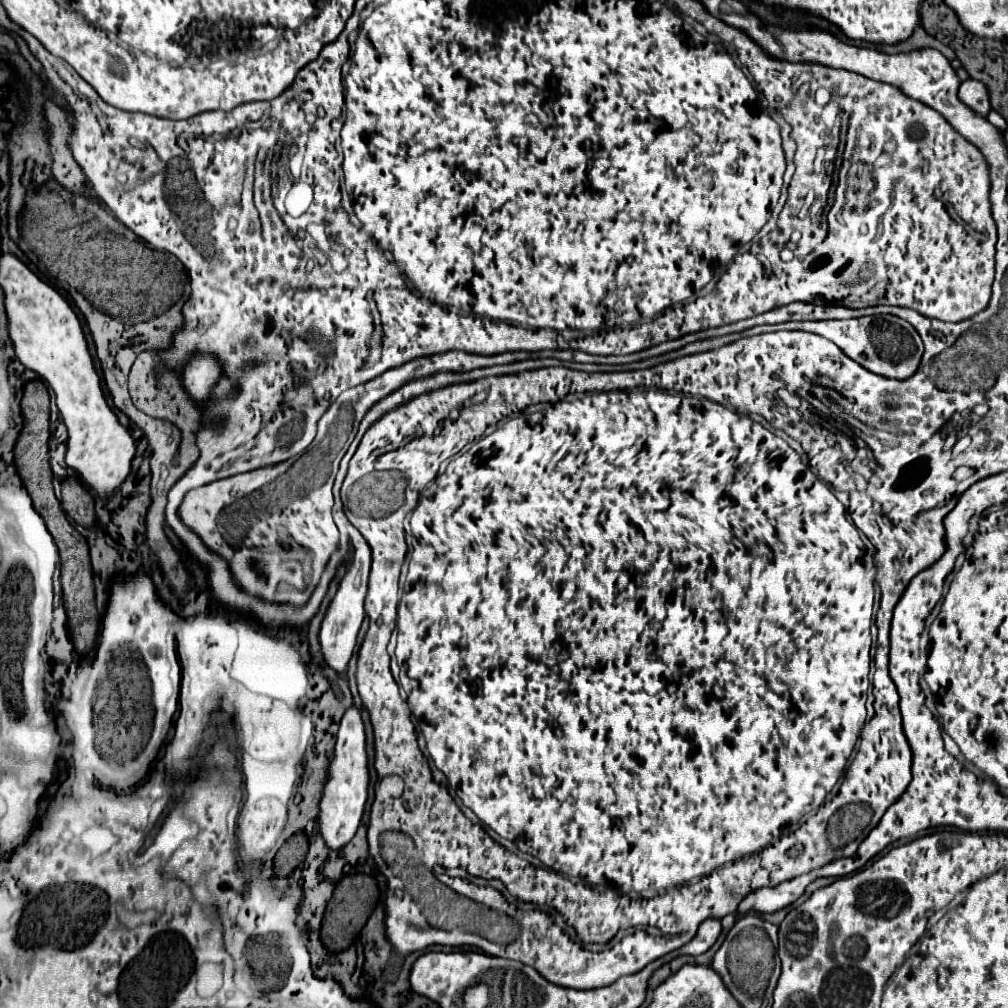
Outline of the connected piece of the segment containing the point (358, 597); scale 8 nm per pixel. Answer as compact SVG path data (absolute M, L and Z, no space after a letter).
M347 524L347 534L349 534L349 542L353 546L352 561L347 568L347 572L343 577L339 588L331 601L325 618L321 624L321 650L325 656L325 662L335 668L339 674L347 668L355 642L357 642L357 632L361 628L361 622L365 618L365 610L363 610L363 602L365 602L365 594L367 594L367 580L369 580L369 570L371 570L371 556L369 556L369 544L365 544L365 538L359 534L359 530L353 524Z

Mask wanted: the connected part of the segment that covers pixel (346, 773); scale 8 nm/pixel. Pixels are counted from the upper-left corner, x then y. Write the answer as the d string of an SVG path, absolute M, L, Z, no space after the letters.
M349 708L339 725L335 758L329 764L329 780L325 784L325 792L319 802L321 808L319 832L323 834L323 840L327 842L329 848L339 850L355 836L367 800L367 786L369 786L369 772L367 772L367 750L365 750L365 726L358 708Z

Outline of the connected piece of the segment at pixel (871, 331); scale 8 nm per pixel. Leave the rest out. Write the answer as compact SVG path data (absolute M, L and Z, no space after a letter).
M879 314L879 316L863 316L853 320L817 320L817 322L783 322L775 326L755 326L743 334L765 334L765 332L777 332L777 330L805 330L819 334L831 342L835 342L849 358L857 360L863 368L883 374L889 378L909 378L921 360L923 344L917 334L917 330L907 322L891 314Z

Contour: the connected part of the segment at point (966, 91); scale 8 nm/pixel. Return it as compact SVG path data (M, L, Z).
M967 78L959 88L959 98L961 98L961 102L965 102L969 108L979 112L981 116L987 116L991 110L989 92L985 90L985 84L981 84L979 80Z

